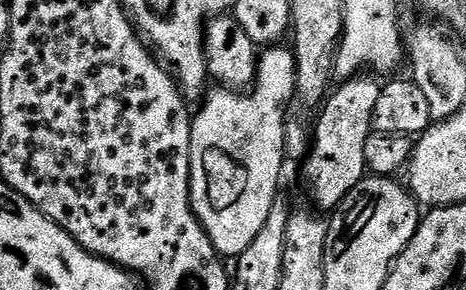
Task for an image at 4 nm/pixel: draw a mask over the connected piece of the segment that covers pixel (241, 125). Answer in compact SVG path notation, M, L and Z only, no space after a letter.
M268 47L259 54L256 62L256 79L252 82L247 91L233 91L223 87L216 87L203 98L200 110L195 110L192 117L192 138L190 147L192 148L192 162L190 163L190 179L188 180L188 199L192 202L192 213L199 219L201 227L206 231L206 235L212 240L212 246L216 248L217 253L224 259L235 259L254 243L254 235L262 231L262 223L266 223L266 215L270 215L270 207L274 199L278 196L276 189L280 185L280 172L284 169L286 162L286 116L284 117L284 108L291 102L296 95L296 60L288 47Z

